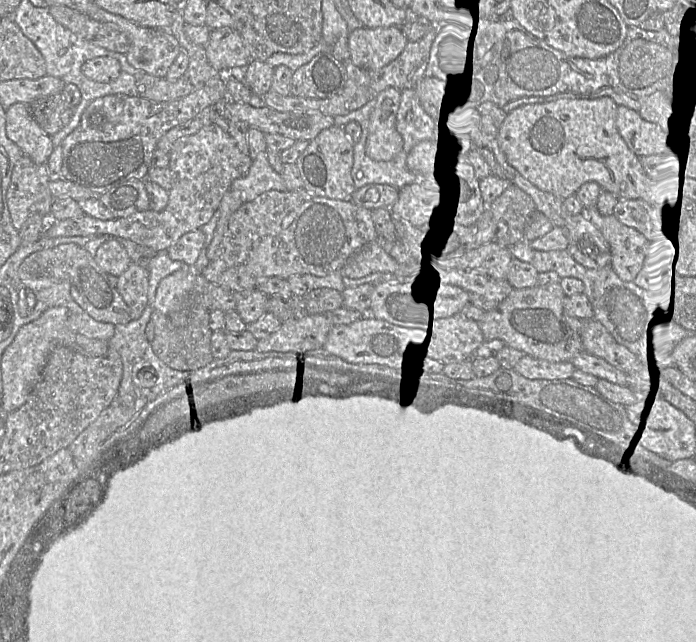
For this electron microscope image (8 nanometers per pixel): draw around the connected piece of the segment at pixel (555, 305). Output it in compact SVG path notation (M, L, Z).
M559 282L530 288L513 288L493 310L479 321L485 340L499 339L525 354L548 361L570 361L583 351L583 321L568 315L563 306L565 293Z

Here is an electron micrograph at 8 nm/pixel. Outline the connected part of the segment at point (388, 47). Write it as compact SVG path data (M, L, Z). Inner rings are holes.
M361 27L348 34L351 62L369 72L379 70L397 58L408 40L399 27Z

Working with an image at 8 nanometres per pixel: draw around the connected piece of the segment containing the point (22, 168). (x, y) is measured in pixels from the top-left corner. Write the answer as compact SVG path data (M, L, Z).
M26 155L17 160L7 189L7 205L15 229L19 231L27 218L33 213L50 216L51 206L55 198L49 190L49 182L46 163L36 164Z

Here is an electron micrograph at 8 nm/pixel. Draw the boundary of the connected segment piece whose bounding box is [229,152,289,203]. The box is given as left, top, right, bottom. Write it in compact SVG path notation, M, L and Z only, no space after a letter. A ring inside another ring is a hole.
M265 152L255 156L249 171L244 176L234 180L229 189L240 191L237 196L240 203L251 202L261 194L272 190L289 191L281 175L270 165Z

